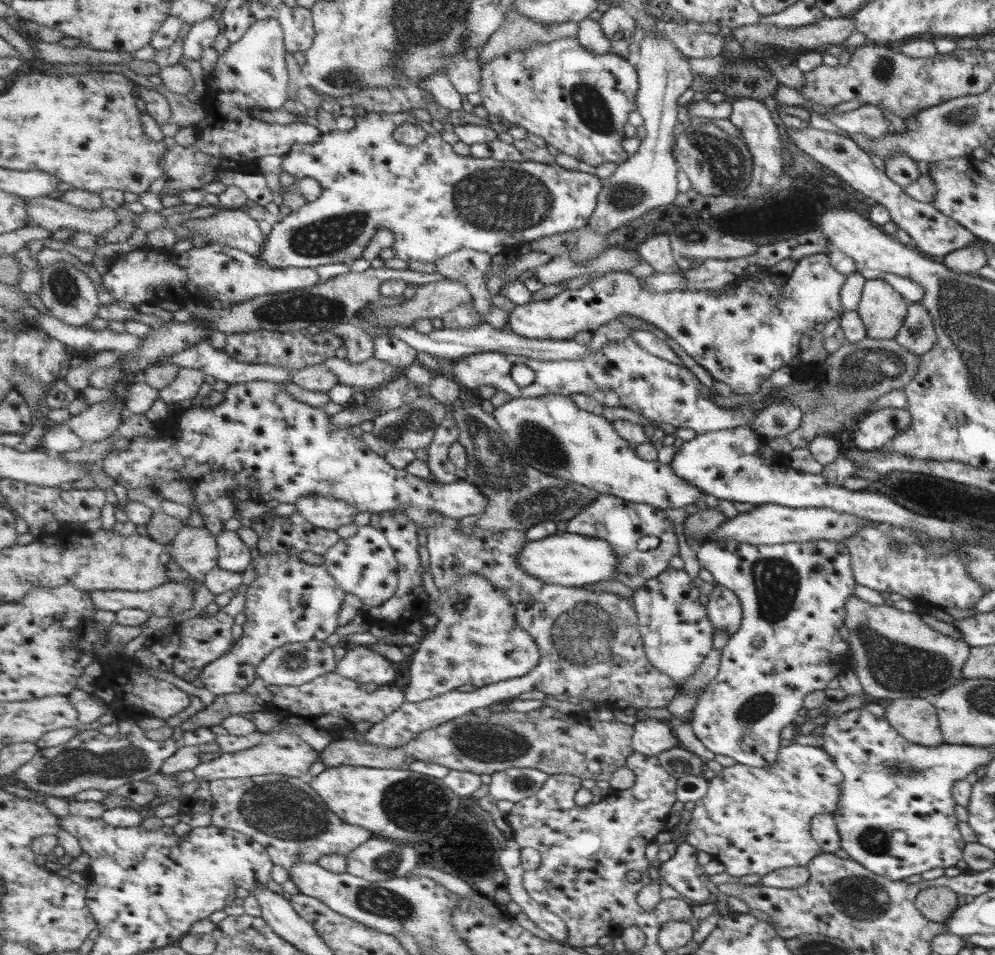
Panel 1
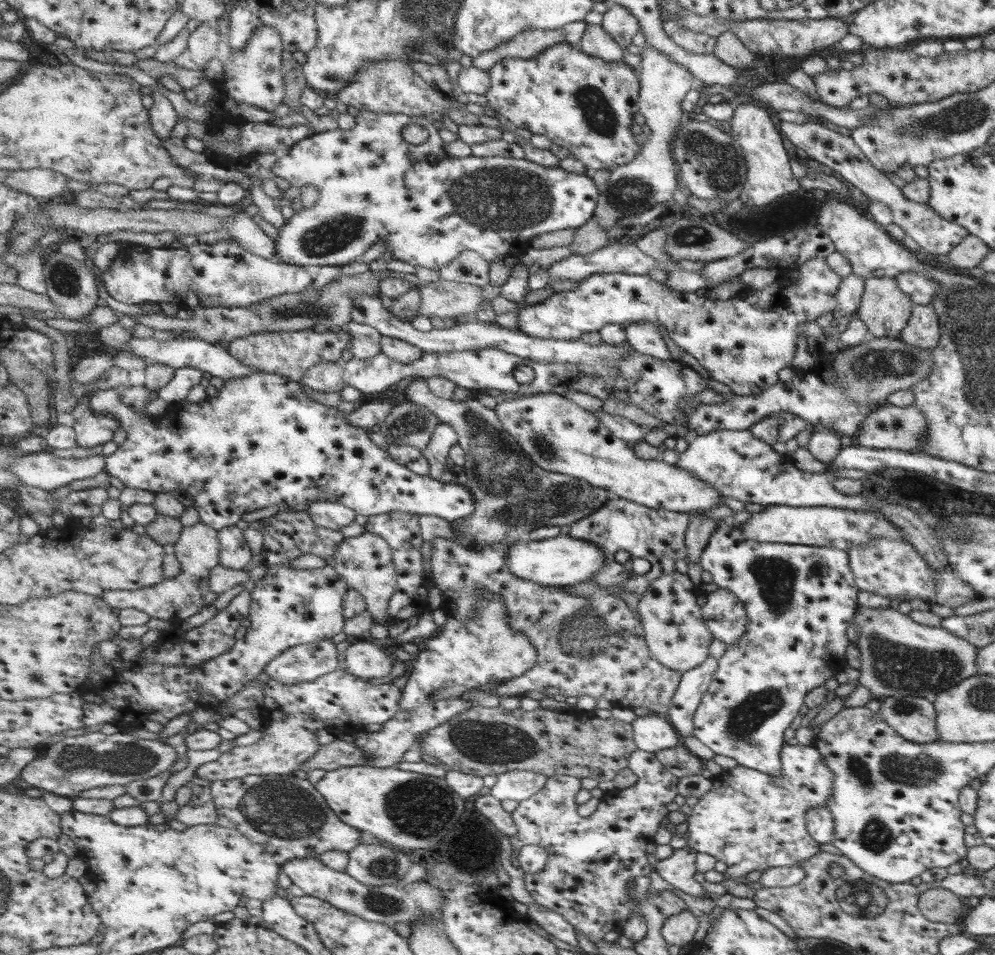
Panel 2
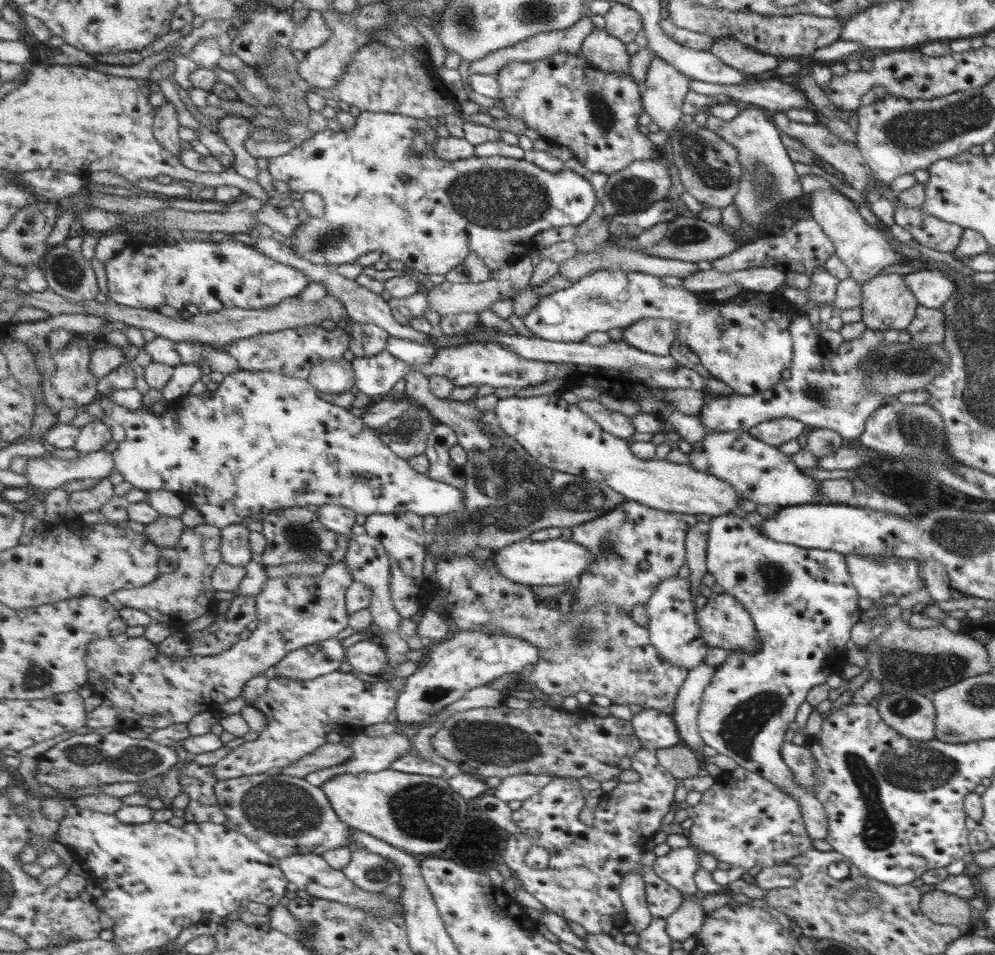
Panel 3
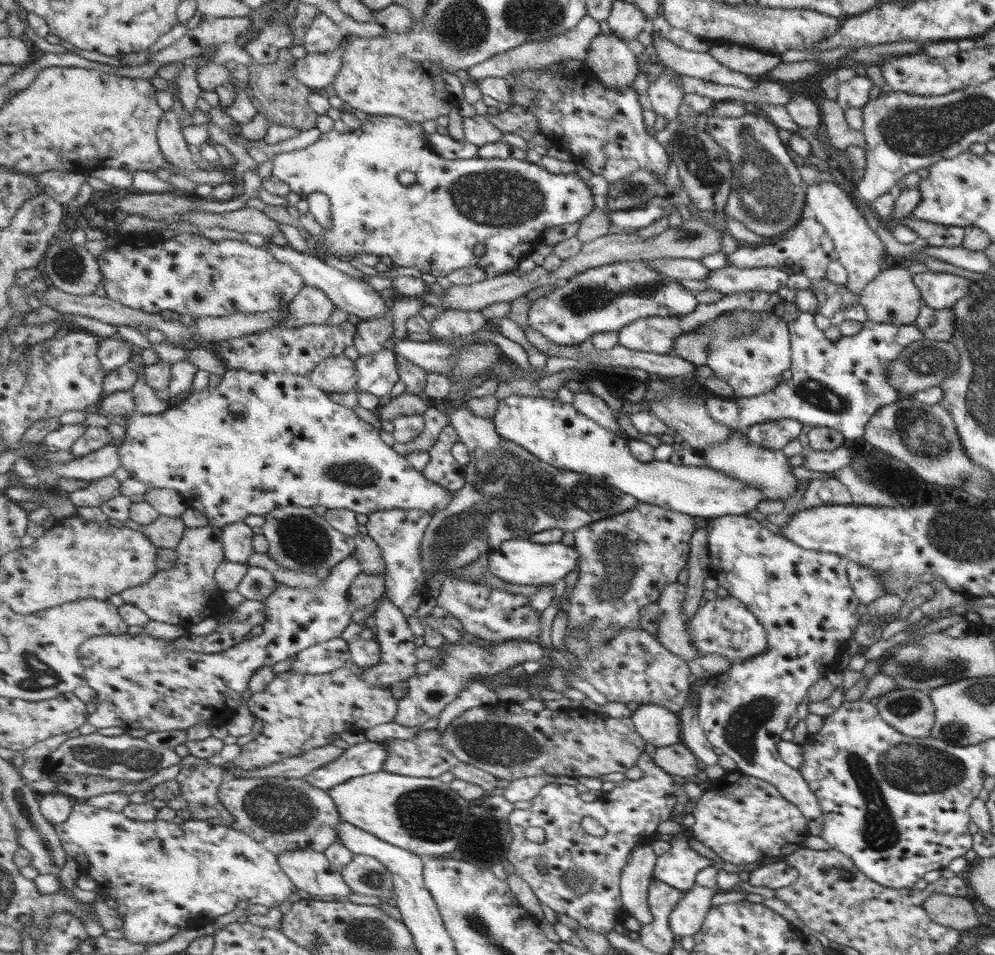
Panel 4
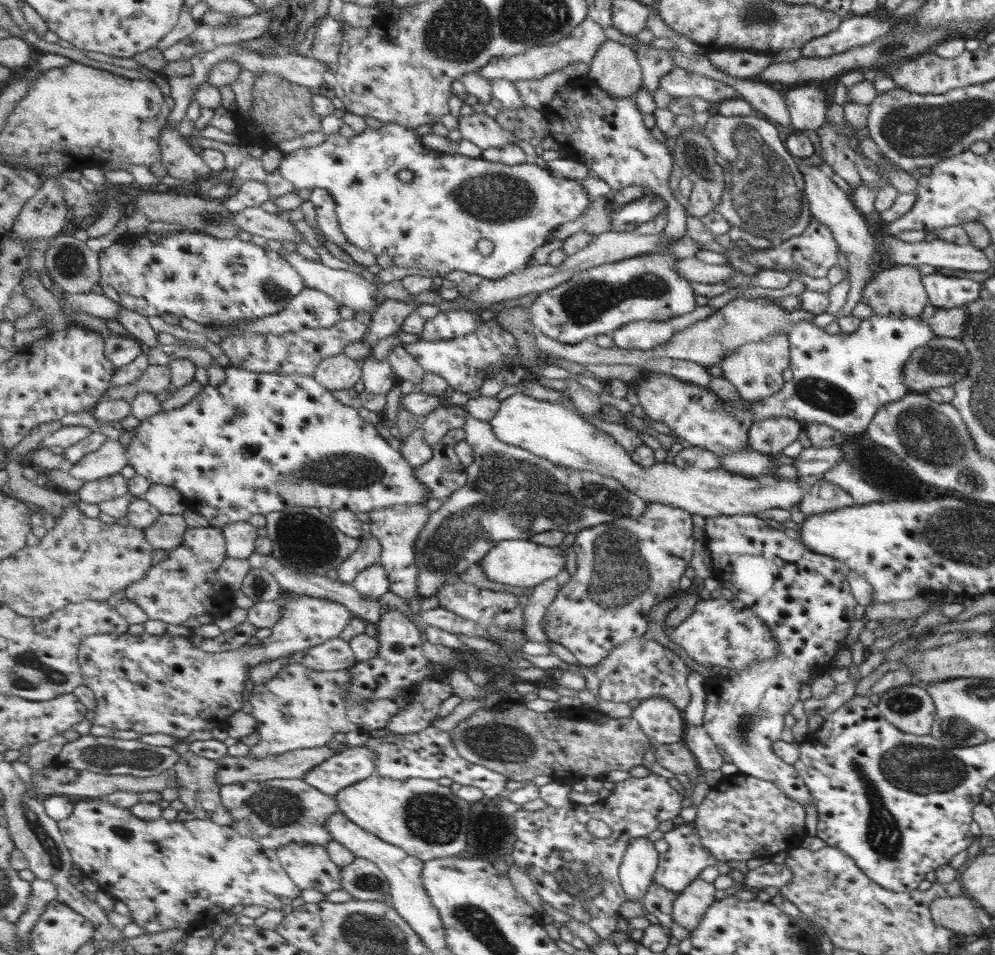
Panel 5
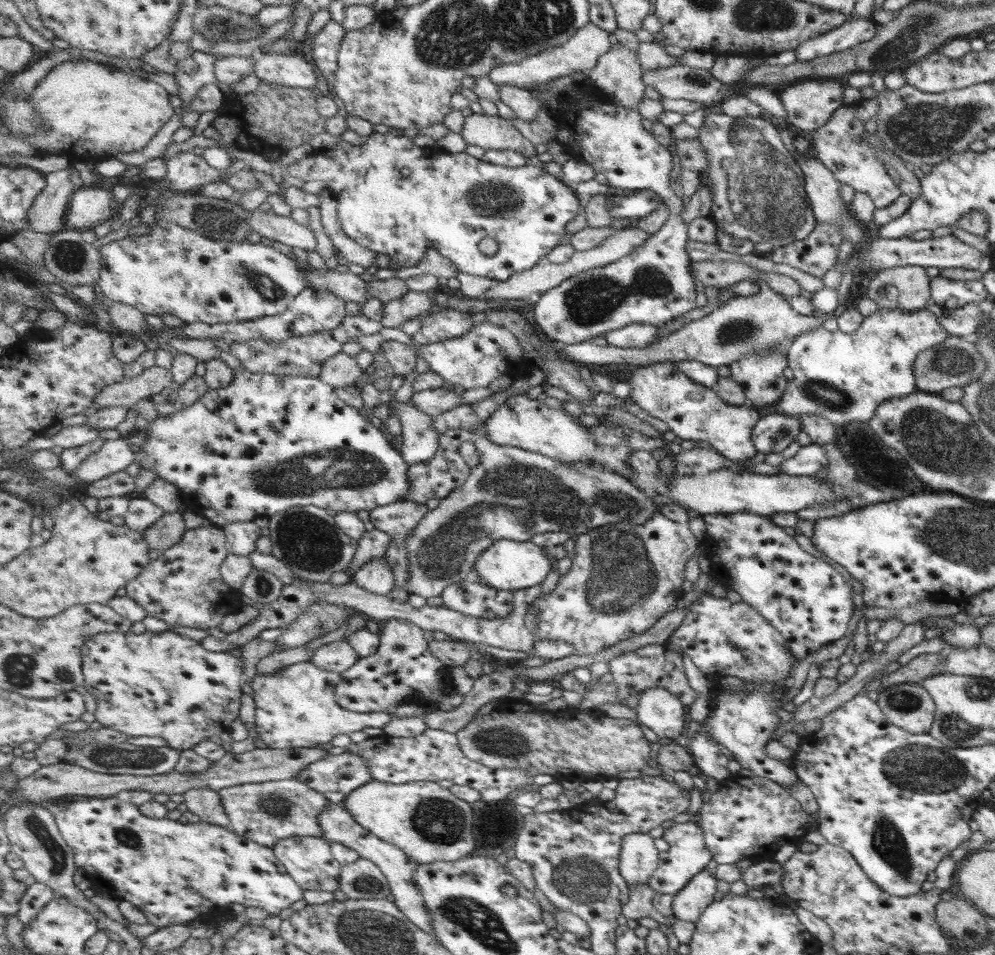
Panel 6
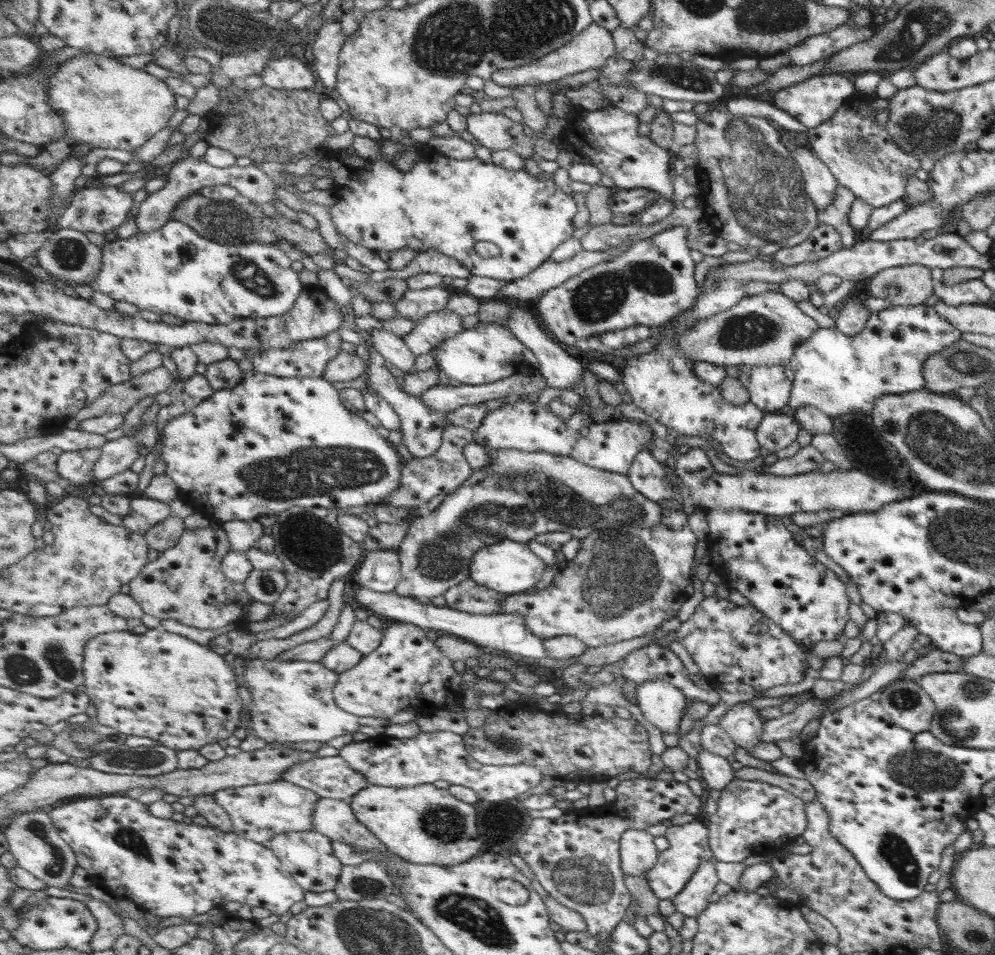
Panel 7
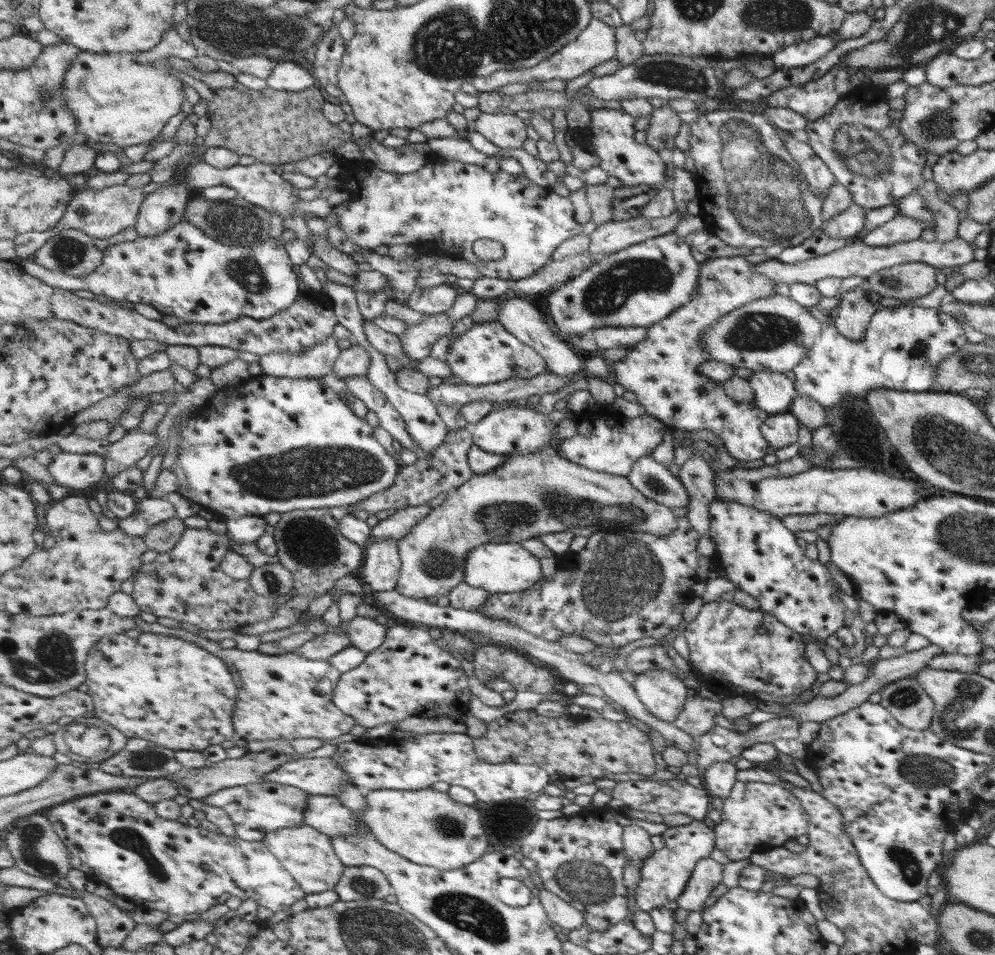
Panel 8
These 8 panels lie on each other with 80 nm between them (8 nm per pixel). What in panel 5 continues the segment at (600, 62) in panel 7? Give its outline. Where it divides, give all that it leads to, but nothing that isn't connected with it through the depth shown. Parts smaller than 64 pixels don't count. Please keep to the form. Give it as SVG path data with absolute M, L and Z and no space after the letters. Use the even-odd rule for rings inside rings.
M588 18L581 25L577 26L567 38L555 44L536 46L523 54L519 54L519 56L515 55L511 58L493 58L487 66L477 70L475 74L479 74L488 82L498 79L509 80L510 82L517 82L517 80L541 80L548 74L553 74L557 70L563 70L563 68L567 68L569 64L575 64L575 62L584 62L590 65L606 40L605 30L597 22L593 22L591 18Z

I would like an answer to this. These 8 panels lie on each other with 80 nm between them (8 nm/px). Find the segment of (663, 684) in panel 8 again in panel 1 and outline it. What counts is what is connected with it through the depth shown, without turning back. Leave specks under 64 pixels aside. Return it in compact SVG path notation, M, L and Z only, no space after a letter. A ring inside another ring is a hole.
M650 718L635 725L634 748L646 755L661 754L664 750L681 746L670 723Z

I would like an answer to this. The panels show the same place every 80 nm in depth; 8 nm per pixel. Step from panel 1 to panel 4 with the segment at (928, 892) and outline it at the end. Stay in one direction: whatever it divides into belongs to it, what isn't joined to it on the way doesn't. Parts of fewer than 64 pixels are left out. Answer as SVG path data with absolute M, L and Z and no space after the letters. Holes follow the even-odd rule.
M934 892L925 899L921 908L933 923L959 933L978 925L978 915L964 897Z

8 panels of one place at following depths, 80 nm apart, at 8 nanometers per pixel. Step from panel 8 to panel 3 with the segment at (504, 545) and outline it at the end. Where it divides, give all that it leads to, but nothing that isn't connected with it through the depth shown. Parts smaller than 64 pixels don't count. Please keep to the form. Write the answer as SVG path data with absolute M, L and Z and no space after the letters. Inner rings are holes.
M530 538L523 539L496 551L495 562L501 574L519 584L533 586L567 584L571 578L581 576L587 570L587 566L595 562L595 555L591 553L591 550L582 544L577 544L577 541L567 541L561 538L545 542L535 542Z

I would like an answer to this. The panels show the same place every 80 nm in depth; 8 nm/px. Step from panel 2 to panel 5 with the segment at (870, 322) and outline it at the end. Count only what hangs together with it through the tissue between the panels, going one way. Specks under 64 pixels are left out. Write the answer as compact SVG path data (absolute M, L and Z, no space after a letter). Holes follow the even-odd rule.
M896 265L887 267L871 277L862 288L861 302L871 307L873 315L894 317L914 317L921 315L928 303L927 293L923 288L916 266Z

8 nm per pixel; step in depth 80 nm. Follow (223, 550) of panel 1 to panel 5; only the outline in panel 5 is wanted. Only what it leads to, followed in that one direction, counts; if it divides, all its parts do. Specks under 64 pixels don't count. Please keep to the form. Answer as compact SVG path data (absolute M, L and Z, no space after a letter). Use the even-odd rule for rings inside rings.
M231 523L224 526L228 545L228 558L249 559L256 553L257 527L246 523Z

